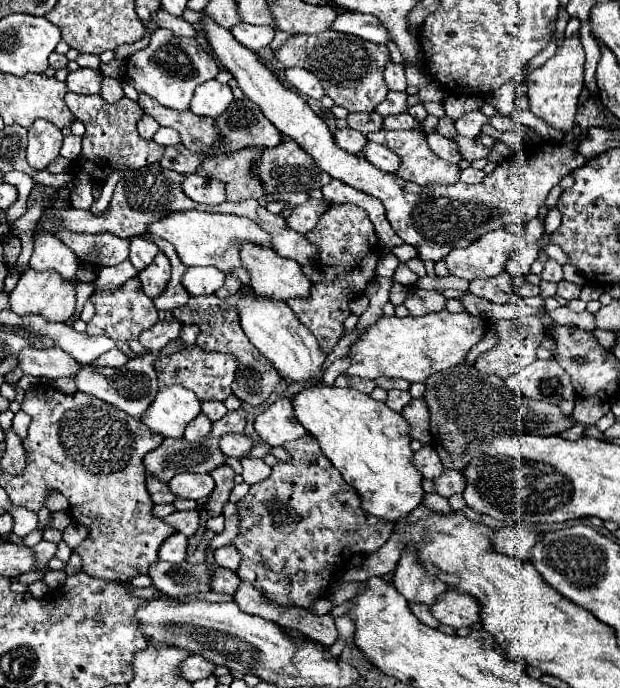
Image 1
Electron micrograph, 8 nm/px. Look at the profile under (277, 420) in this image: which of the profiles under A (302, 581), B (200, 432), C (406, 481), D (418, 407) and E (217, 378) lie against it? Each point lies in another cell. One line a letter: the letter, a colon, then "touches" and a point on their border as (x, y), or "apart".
A: touches (295, 439)
B: apart
C: touches (296, 417)
D: apart
E: apart

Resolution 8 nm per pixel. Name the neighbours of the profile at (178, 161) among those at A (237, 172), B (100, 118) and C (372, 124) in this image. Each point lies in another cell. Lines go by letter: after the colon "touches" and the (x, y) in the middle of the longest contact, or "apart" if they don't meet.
A: touches (202, 162)
B: touches (162, 154)
C: apart

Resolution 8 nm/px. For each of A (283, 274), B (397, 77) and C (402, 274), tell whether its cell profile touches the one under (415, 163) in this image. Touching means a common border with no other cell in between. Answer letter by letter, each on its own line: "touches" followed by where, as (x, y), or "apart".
A: apart
B: apart
C: apart

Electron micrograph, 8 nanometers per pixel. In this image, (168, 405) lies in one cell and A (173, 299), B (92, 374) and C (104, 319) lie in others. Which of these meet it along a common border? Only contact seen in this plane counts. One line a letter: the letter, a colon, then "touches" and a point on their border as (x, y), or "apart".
A: apart
B: touches (149, 405)
C: apart

